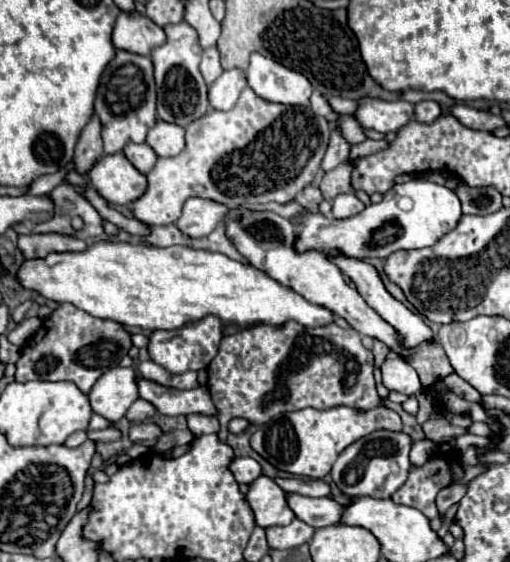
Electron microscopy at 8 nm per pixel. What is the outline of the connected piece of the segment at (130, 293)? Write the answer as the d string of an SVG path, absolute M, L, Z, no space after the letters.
M99 241L83 253L51 253L45 259L25 261L19 269L19 281L23 287L35 289L55 303L69 301L93 317L141 327L147 333L157 329L183 329L207 315L219 317L223 325L237 327L253 323L279 327L287 321L303 327L333 323L329 309L305 301L291 287L281 285L251 263L181 245L161 249L143 243Z

